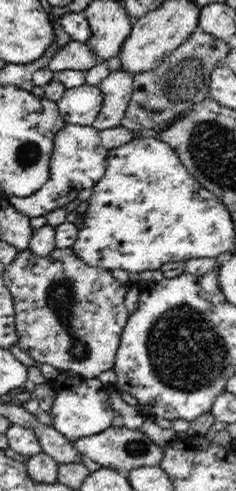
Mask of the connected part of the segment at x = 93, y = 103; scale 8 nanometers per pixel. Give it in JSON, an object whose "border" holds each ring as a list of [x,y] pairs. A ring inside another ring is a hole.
{"border":[[[84,84],[67,89],[57,101],[60,113],[68,124],[93,126],[103,104],[99,86]]]}

